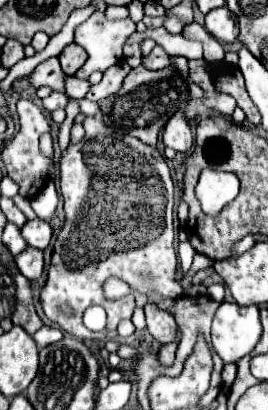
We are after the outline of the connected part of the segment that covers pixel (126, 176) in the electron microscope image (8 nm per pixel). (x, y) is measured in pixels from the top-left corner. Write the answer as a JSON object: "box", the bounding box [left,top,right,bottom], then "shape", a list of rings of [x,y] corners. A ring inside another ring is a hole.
{"box":[41,134,183,340],"shape":[[[99,134],[93,138],[85,136],[81,142],[69,144],[61,154],[59,166],[61,194],[65,200],[65,222],[53,248],[47,282],[41,288],[41,306],[45,316],[75,338],[97,340],[97,332],[87,330],[81,322],[81,316],[89,306],[99,304],[107,310],[107,330],[117,330],[117,324],[121,320],[133,316],[135,298],[123,296],[115,302],[105,300],[101,286],[109,276],[125,280],[133,290],[143,294],[155,292],[165,298],[179,298],[183,294],[183,288],[177,278],[177,254],[173,248],[173,180],[161,152],[139,140],[125,140],[125,136],[115,134]],[[59,304],[69,304],[73,308],[73,316],[63,316],[59,312]]]}

